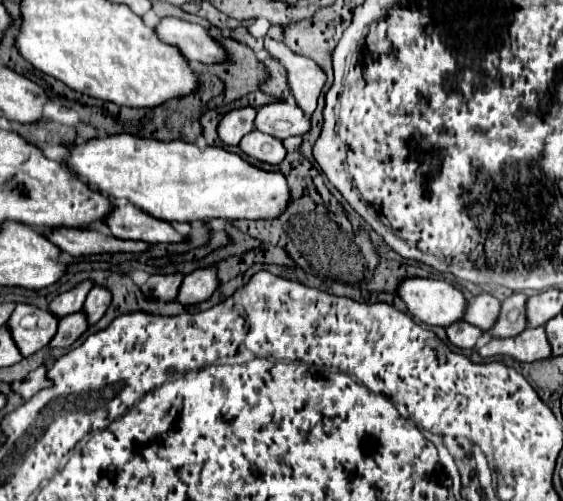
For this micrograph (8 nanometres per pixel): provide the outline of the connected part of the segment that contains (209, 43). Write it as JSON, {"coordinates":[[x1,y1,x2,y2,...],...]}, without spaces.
{"coordinates":[[166,17,156,27,156,33,162,41,180,47,184,57,192,63,198,61,212,65,212,63,226,63,230,59,226,49,202,25]]}

